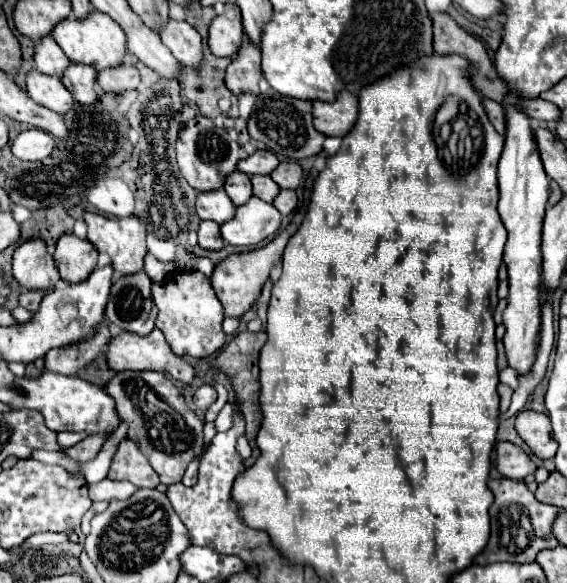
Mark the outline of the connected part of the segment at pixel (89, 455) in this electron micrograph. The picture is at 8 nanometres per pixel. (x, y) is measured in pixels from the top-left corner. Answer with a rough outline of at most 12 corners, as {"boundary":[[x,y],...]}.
{"boundary":[[104,434],[88,436],[62,454],[86,464],[96,458]]}

